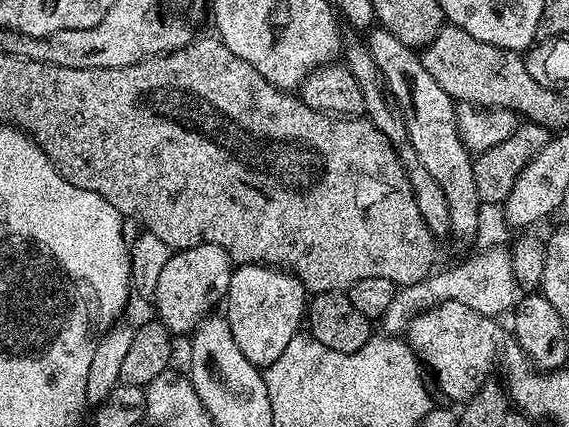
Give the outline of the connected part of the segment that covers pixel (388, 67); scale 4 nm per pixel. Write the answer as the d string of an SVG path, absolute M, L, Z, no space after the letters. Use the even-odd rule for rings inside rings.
M375 28L367 36L367 51L381 70L387 92L407 129L407 140L411 143L413 152L417 152L419 165L429 168L429 176L433 176L433 180L441 184L441 192L445 192L445 200L449 203L450 233L459 238L473 237L479 230L481 199L477 192L473 154L458 135L455 99L447 95L445 88L441 88L441 84L437 84L429 72L425 72L422 57L412 47L401 44L393 32Z

